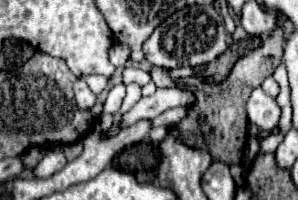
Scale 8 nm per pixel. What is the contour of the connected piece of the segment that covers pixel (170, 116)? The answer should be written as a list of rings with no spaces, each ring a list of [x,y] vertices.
[[[172,109],[172,111],[166,111],[166,113],[158,115],[158,117],[156,117],[154,121],[150,121],[150,123],[152,123],[152,127],[158,127],[158,125],[174,125],[174,123],[178,123],[184,115],[186,115],[186,109]]]

